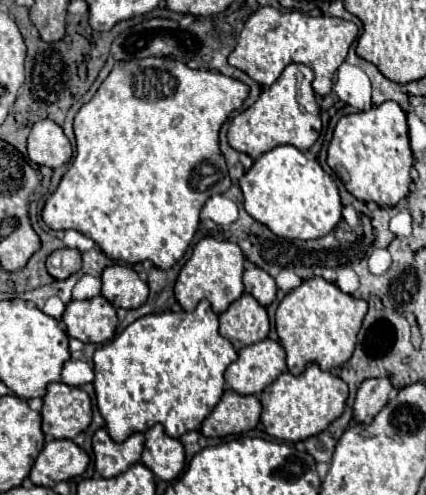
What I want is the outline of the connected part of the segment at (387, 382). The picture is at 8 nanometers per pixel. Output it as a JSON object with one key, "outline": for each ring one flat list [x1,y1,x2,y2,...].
{"outline":[[389,376,363,380,363,384,357,390,357,398,353,406,357,422,371,420,371,416,375,416,375,412,379,412,387,404,391,392,393,392,393,384]]}

